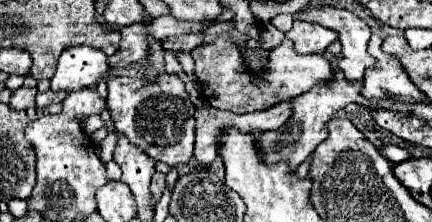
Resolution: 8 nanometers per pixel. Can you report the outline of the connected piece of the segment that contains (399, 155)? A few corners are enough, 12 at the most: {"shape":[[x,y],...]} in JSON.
{"shape":[[381,146],[381,156],[385,160],[399,164],[409,160],[409,150],[393,146]]}

